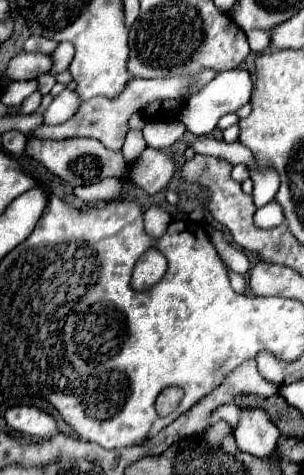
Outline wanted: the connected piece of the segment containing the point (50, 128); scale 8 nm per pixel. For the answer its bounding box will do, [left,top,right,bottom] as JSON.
[32,71,216,151]

